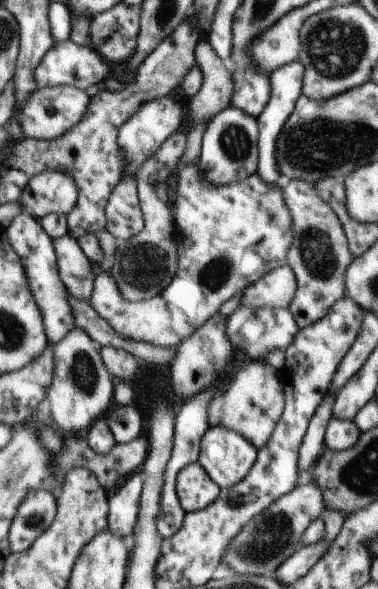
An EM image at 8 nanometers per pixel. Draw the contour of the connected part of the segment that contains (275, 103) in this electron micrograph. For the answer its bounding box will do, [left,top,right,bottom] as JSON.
[255,60,304,186]

